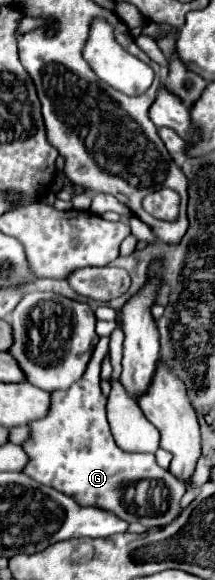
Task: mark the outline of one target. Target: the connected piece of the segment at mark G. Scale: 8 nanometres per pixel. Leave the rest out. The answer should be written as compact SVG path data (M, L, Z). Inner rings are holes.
M100 338L90 364L78 382L74 382L68 390L52 392L48 416L30 422L32 436L24 442L30 462L24 468L24 474L78 500L82 506L110 510L126 522L140 522L146 528L168 526L182 512L180 500L186 492L186 484L176 480L170 470L160 468L154 454L132 454L116 446L106 420L106 396L100 390L100 368L102 360L108 356L108 342L108 338ZM142 480L150 482L144 492L146 512L142 512L142 506L136 500L136 486Z

